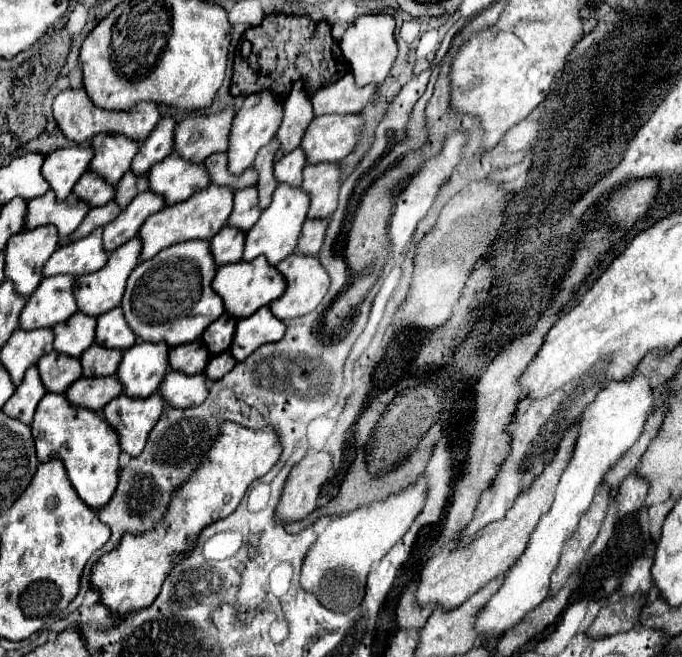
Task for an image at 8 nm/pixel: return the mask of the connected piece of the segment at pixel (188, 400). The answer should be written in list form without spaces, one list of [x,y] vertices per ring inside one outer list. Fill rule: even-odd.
[[[170,371],[158,385],[158,395],[162,395],[166,405],[170,407],[196,407],[208,395],[208,381],[204,379],[204,375],[184,375]]]

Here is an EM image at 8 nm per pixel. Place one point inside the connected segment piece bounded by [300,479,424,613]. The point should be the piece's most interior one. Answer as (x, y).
(334, 570)

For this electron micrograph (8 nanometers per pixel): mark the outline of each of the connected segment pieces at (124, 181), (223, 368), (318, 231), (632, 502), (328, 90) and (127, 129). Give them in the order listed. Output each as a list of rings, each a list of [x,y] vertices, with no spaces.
[[[130,171],[118,181],[116,185],[116,193],[114,193],[114,201],[118,203],[120,209],[124,209],[138,193],[146,191],[146,177],[144,179],[134,179],[134,175],[130,175]]]
[[[224,351],[222,355],[214,355],[214,357],[208,361],[208,365],[206,365],[206,369],[204,369],[204,375],[206,375],[206,379],[216,381],[216,379],[222,379],[234,365],[236,365],[234,359],[230,359],[228,351]]]
[[[306,219],[302,225],[302,233],[296,245],[296,253],[302,255],[316,255],[322,247],[324,233],[326,233],[326,219]]]
[[[632,471],[618,487],[618,495],[614,499],[618,517],[624,517],[628,513],[636,513],[646,497],[646,491],[648,491],[648,483],[644,479],[640,479],[636,475],[636,471]]]
[[[348,73],[338,83],[332,83],[330,87],[324,87],[314,93],[312,107],[314,117],[320,115],[348,115],[348,113],[360,113],[362,107],[372,99],[376,87],[356,87],[354,77]]]
[[[82,87],[80,89],[66,89],[60,95],[56,95],[56,99],[52,103],[52,113],[54,113],[54,121],[56,121],[58,129],[62,131],[62,135],[70,141],[76,141],[76,143],[86,143],[98,133],[116,133],[116,135],[124,135],[136,143],[144,143],[146,137],[150,135],[150,131],[160,121],[160,113],[158,113],[156,103],[138,103],[138,111],[108,113],[108,111],[94,107],[94,103],[90,103],[90,97],[86,95],[86,91]]]

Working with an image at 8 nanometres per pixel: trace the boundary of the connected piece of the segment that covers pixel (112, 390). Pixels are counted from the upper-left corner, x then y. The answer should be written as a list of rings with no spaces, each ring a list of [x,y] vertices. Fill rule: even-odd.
[[[80,377],[66,389],[66,399],[74,407],[84,407],[88,411],[102,409],[110,399],[118,395],[118,383],[112,377]]]

